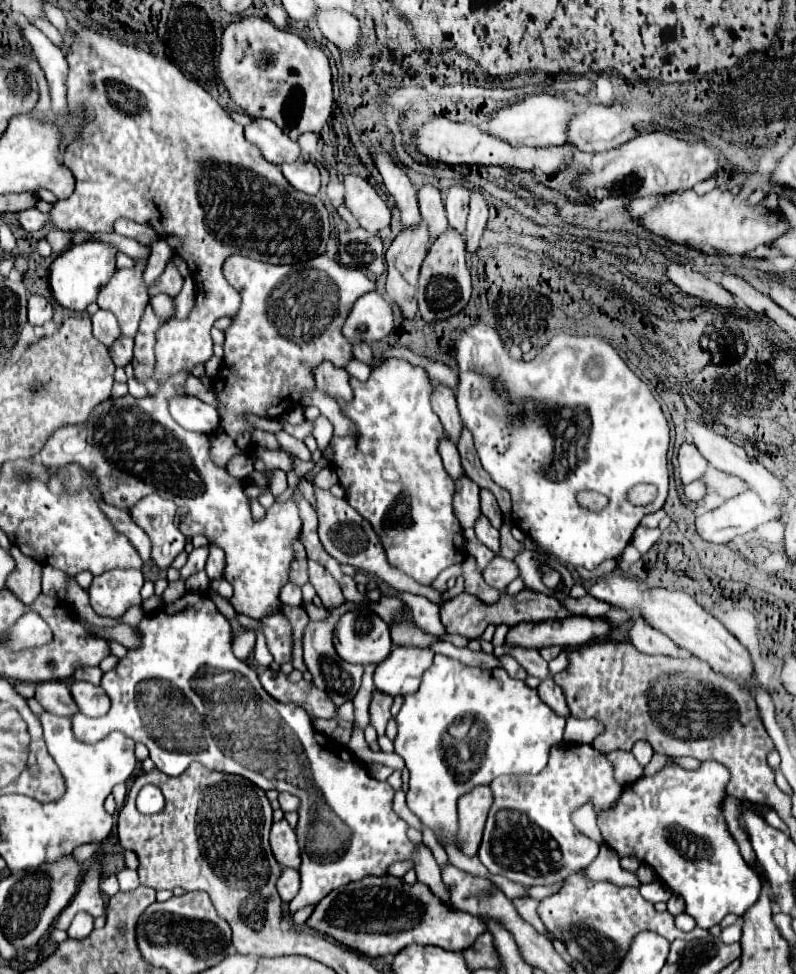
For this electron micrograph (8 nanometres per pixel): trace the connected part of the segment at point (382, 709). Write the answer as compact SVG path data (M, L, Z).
M377 689L373 691L369 715L371 715L371 725L377 729L377 735L383 735L385 733L385 725L391 719L391 713L389 713L391 705L393 705L393 697L391 695L381 693Z

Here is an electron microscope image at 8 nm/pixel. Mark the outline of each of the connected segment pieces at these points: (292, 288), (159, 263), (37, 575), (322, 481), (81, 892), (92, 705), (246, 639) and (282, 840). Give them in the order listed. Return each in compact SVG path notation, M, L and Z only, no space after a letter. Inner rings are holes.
M231 255L227 261L225 261L225 279L231 283L231 287L235 287L241 295L241 307L235 315L231 315L231 325L229 329L225 329L225 359L223 359L223 367L219 369L219 373L215 375L215 379L211 379L211 385L217 393L217 397L223 401L223 409L219 409L219 415L221 415L221 423L219 423L219 429L209 437L211 439L211 457L217 465L223 465L235 455L235 453L247 453L251 455L249 451L245 451L249 445L251 445L251 431L253 427L249 427L241 415L243 413L255 413L259 417L279 417L283 413L287 413L289 409L293 409L297 403L299 403L299 395L303 389L311 387L313 385L313 375L311 375L311 367L315 367L317 363L321 361L331 361L333 365L339 365L339 367L345 367L351 359L353 359L353 353L351 353L351 345L349 341L341 335L341 329L343 329L343 323L353 307L353 303L363 295L363 293L369 293L375 289L375 281L371 281L361 269L353 269L353 267L343 267L339 263L335 263L333 259L329 259L327 255L319 255L311 261L307 261L305 265L269 265L269 263L261 263L261 261L253 261L249 257L241 257L241 255Z
M155 241L155 245L151 245L151 257L147 261L147 267L143 271L143 281L145 281L145 287L149 289L151 283L157 281L159 273L163 273L163 269L167 267L167 261L171 261L173 253L171 249L167 249L167 243L165 241Z
M15 545L11 547L9 553L15 557L17 569L7 579L7 589L11 589L25 605L31 605L35 597L41 593L43 563L27 557Z
M331 467L321 469L321 471L315 475L315 481L313 481L313 485L321 487L321 489L331 489L331 487L337 485L337 483L339 483L339 479L335 477L335 471L333 471Z
M93 863L85 875L83 875L83 883L81 887L77 889L75 897L71 899L71 903L63 909L63 913L55 919L55 929L63 929L67 931L73 917L79 913L79 911L85 911L89 913L91 917L103 917L105 915L105 903L103 903L103 897L101 897L101 891L99 891L99 875L101 875L101 869L99 869L99 863Z
M75 681L71 685L71 695L79 707L79 713L87 717L103 717L109 711L109 697L101 687L95 687L91 683Z
M237 619L229 620L233 631L232 650L234 655L242 661L247 661L252 651L256 635L253 631L245 631Z
M285 819L275 821L273 827L271 827L271 849L273 849L275 859L283 867L299 869L299 865L301 865L301 849L297 845L295 831L289 827L289 823Z

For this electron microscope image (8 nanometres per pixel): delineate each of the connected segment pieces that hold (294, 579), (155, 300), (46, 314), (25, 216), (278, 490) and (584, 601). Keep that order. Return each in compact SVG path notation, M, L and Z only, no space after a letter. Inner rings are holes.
M293 561L291 563L291 573L289 573L289 583L295 585L305 585L307 583L307 561Z
M158 294L151 297L150 303L153 305L153 309L155 309L157 315L163 315L163 317L171 317L171 315L173 315L173 313L171 313L171 311L173 311L173 299L168 295Z
M31 295L29 297L29 323L45 325L47 321L51 321L51 317L53 317L53 309L51 309L49 301L41 295Z
M27 209L19 213L19 223L25 231L41 231L47 223L47 215L39 213L37 209Z
M275 471L275 477L273 477L273 481L271 481L271 493L273 493L273 497L279 497L285 489L287 489L287 479L285 479L285 473L283 471Z
M585 595L585 597L581 597L581 599L569 597L569 599L563 601L563 607L565 607L571 615L587 615L587 617L599 617L599 615L605 615L605 613L611 609L611 605L599 601L599 599L591 597L591 595Z

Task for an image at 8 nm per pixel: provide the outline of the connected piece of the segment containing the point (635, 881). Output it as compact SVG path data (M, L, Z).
M607 845L601 847L601 853L597 855L597 859L587 867L587 875L591 879L595 879L595 881L613 881L619 887L625 887L625 885L639 887L641 885L641 881L639 881L639 877L635 873L625 871L619 865L617 853Z

